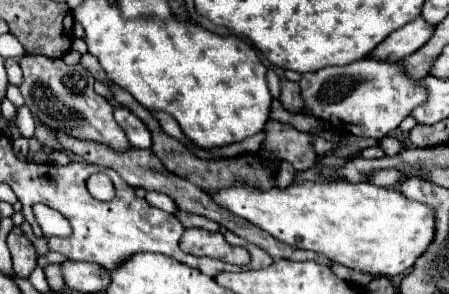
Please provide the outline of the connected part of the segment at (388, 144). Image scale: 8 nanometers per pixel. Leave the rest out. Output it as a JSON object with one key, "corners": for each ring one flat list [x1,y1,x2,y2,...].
{"corners":[[392,135,382,137,382,139,378,141,378,145,384,149,386,155,396,155,396,153,400,153,400,149,402,149,402,143,400,143,396,137,392,137]]}

